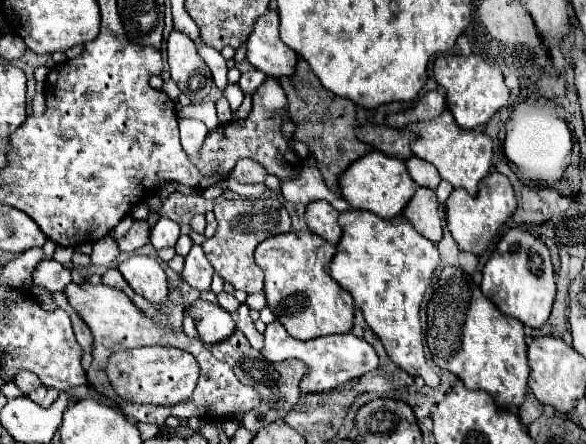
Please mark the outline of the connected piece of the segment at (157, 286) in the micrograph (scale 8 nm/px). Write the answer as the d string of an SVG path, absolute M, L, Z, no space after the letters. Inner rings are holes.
M134 255L132 259L120 263L118 269L128 285L152 305L160 305L166 301L168 283L164 269L156 259L148 259L146 255Z

